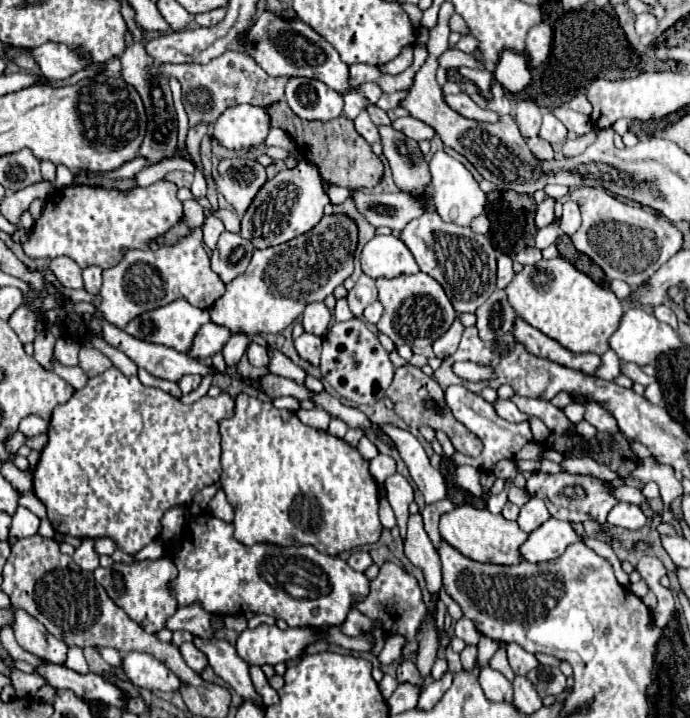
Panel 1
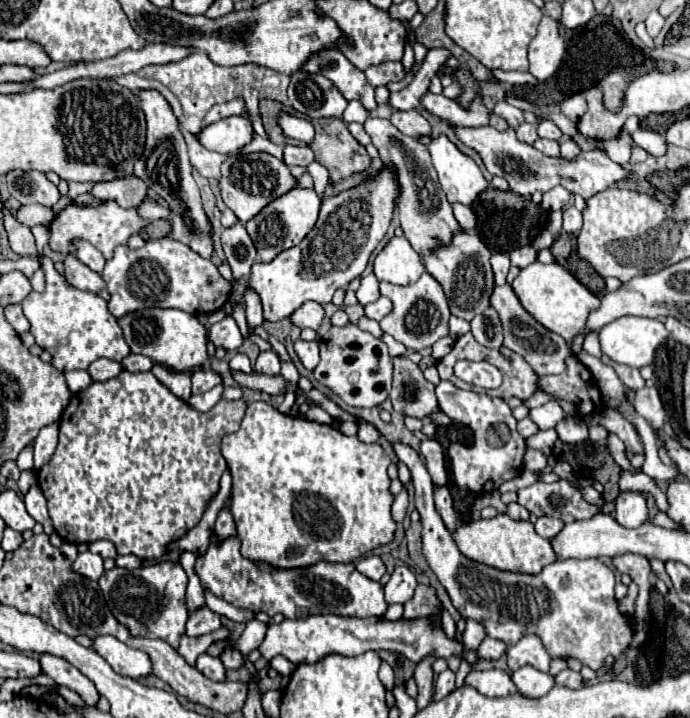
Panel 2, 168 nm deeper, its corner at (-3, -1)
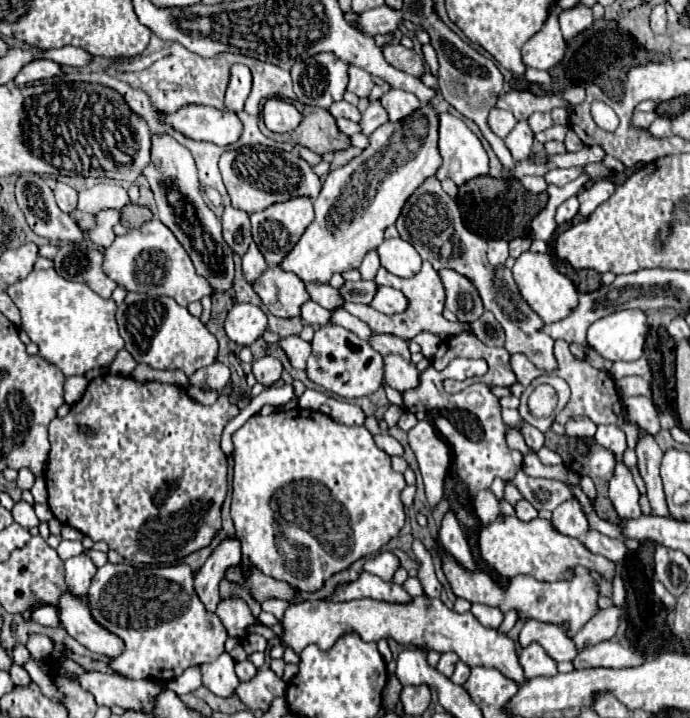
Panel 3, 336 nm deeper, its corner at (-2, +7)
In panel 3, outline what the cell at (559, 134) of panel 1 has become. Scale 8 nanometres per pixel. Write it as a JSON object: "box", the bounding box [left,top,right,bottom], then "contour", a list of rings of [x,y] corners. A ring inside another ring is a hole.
{"box":[528,112,554,134],"contour":[[[536,112],[536,114],[532,114],[532,116],[528,118],[528,124],[530,124],[532,132],[536,134],[536,132],[542,132],[542,130],[550,128],[554,122],[552,122],[550,114],[544,114],[544,112]]]}

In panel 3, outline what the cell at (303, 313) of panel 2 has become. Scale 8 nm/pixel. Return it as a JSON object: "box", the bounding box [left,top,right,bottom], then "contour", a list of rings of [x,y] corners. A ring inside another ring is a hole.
{"box":[254,266,310,318],"contour":[[[278,266],[268,268],[262,278],[256,280],[254,290],[268,310],[278,318],[298,318],[302,304],[310,300],[304,282],[294,274],[280,270]]]}

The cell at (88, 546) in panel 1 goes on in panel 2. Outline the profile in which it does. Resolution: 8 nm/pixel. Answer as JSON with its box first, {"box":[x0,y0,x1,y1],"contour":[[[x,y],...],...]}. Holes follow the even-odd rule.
{"box":[73,552,103,580],"contour":[[[83,552],[77,556],[77,560],[73,562],[73,572],[81,574],[83,578],[89,580],[99,580],[99,576],[103,574],[103,560],[99,554],[93,552]]]}

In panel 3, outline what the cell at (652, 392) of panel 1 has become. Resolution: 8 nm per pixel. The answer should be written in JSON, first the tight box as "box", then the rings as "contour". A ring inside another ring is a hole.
{"box":[622,396,660,436],"contour":[[[630,396],[630,398],[622,400],[622,406],[624,406],[624,414],[628,420],[640,424],[652,436],[656,436],[660,432],[660,418],[658,418],[658,410],[656,410],[652,398]]]}

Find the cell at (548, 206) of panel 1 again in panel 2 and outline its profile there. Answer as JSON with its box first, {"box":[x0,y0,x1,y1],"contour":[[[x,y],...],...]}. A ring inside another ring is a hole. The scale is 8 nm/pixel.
{"box":[541,186,571,212],"contour":[[[555,186],[555,188],[551,188],[549,192],[543,194],[541,206],[545,210],[549,210],[549,212],[563,210],[569,204],[569,200],[571,200],[571,192],[567,188],[563,188],[563,186]]]}

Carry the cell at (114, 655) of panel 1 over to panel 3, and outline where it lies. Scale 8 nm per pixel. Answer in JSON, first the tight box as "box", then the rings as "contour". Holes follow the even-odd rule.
{"box":[32,606,60,628],"contour":[[[42,606],[32,610],[32,618],[34,622],[42,624],[42,626],[50,626],[50,628],[60,628],[60,620],[58,620],[58,610],[54,606]]]}

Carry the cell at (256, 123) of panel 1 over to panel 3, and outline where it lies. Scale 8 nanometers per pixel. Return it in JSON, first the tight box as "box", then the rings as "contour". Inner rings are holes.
{"box":[166,104,242,146],"contour":[[[194,104],[166,114],[166,122],[192,140],[214,142],[218,146],[234,144],[242,134],[242,122],[234,112]]]}

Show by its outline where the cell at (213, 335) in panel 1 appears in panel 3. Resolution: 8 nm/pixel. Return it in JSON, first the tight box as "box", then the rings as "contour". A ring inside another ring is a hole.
{"box":[224,304,266,346],"contour":[[[236,304],[226,320],[224,330],[230,340],[240,346],[250,346],[266,330],[266,314],[252,304]]]}

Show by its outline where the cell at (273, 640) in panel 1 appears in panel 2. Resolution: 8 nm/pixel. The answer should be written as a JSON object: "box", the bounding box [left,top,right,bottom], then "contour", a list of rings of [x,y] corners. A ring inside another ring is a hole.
{"box":[259,614,481,666],"contour":[[[313,614],[299,620],[283,620],[281,624],[271,624],[267,630],[267,636],[263,644],[259,646],[263,658],[271,660],[275,656],[285,656],[293,664],[315,664],[323,660],[329,654],[341,654],[341,656],[357,656],[367,650],[389,650],[397,652],[411,662],[421,662],[427,656],[433,658],[445,658],[457,656],[459,660],[469,662],[471,666],[477,666],[481,658],[477,656],[477,650],[467,648],[459,638],[449,638],[445,634],[443,624],[435,624],[431,616],[407,620],[387,620],[383,616],[369,616],[369,618],[345,618],[337,614]]]}

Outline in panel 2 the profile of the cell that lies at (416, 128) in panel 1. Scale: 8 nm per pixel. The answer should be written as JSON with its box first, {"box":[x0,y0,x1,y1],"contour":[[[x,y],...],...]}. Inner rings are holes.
{"box":[391,110,431,136],"contour":[[[397,110],[391,114],[391,124],[407,134],[407,136],[429,136],[431,126],[429,122],[419,114],[419,110]]]}

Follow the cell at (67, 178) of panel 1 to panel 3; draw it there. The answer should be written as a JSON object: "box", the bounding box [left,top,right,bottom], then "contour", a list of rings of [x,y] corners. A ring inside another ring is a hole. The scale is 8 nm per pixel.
{"box":[54,182,78,214],"contour":[[[58,182],[56,188],[54,188],[54,196],[56,196],[56,204],[62,212],[70,214],[76,210],[76,202],[78,202],[78,196],[76,196],[76,190],[64,182]]]}

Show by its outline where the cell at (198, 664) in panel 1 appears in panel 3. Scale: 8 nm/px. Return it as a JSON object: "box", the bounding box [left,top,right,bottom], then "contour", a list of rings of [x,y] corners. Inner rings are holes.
{"box":[202,652,238,696],"contour":[[[228,652],[220,654],[218,660],[202,664],[202,682],[208,690],[212,690],[216,696],[232,696],[238,686],[238,676],[234,674],[234,660]]]}

